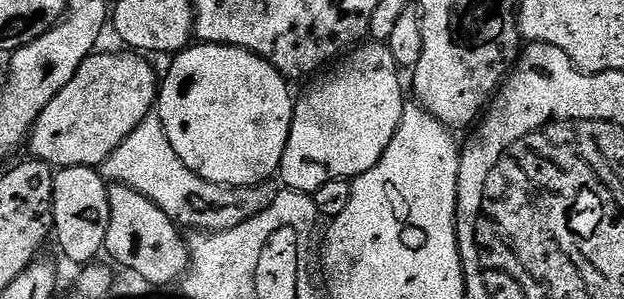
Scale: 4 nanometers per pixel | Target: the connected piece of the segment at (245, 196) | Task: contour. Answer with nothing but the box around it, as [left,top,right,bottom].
[104,114,276,232]

